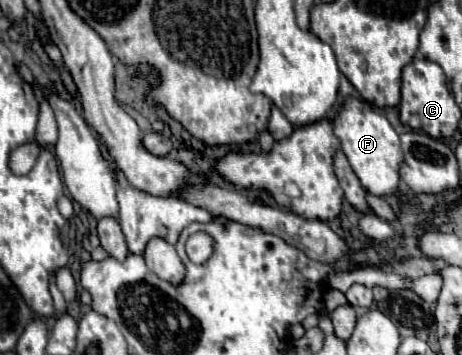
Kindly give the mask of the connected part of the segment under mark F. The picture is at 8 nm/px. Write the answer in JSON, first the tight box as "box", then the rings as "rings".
{"box":[335,99,403,197],"rings":[[[347,99],[335,117],[335,135],[341,141],[341,151],[347,155],[361,185],[375,197],[395,195],[399,187],[399,169],[403,163],[401,141],[391,123],[375,109],[365,107],[359,99]]]}

